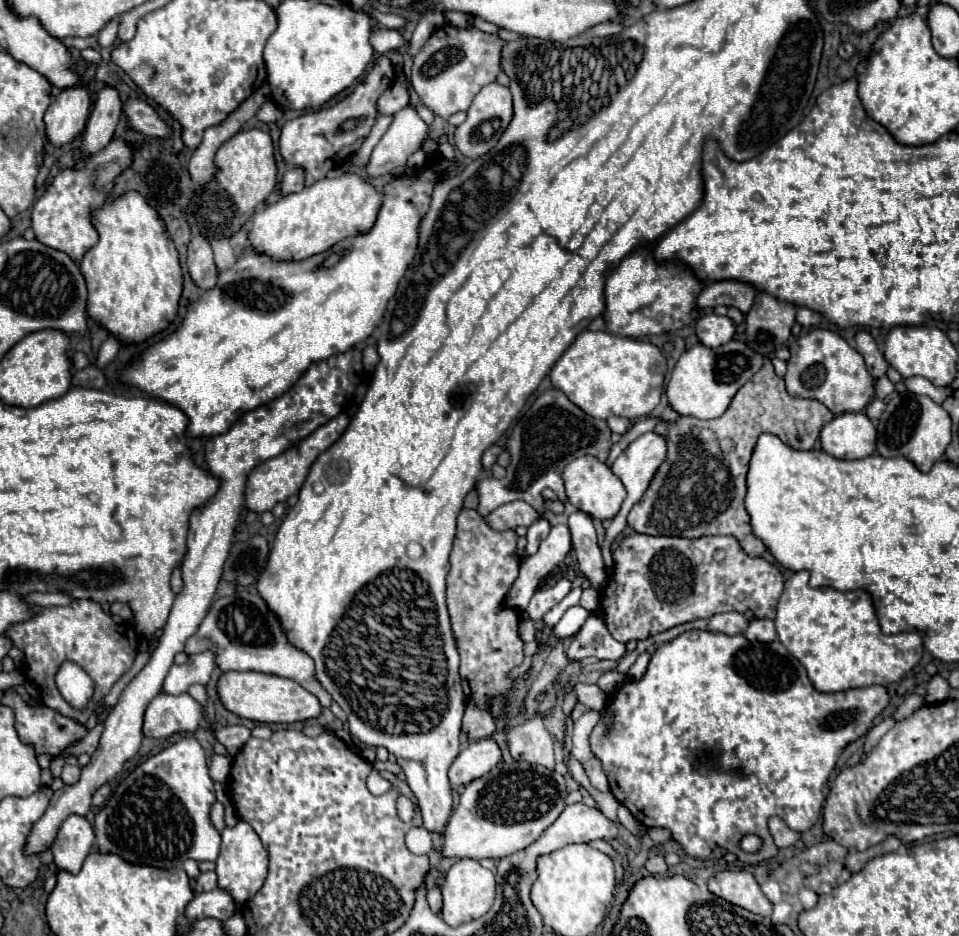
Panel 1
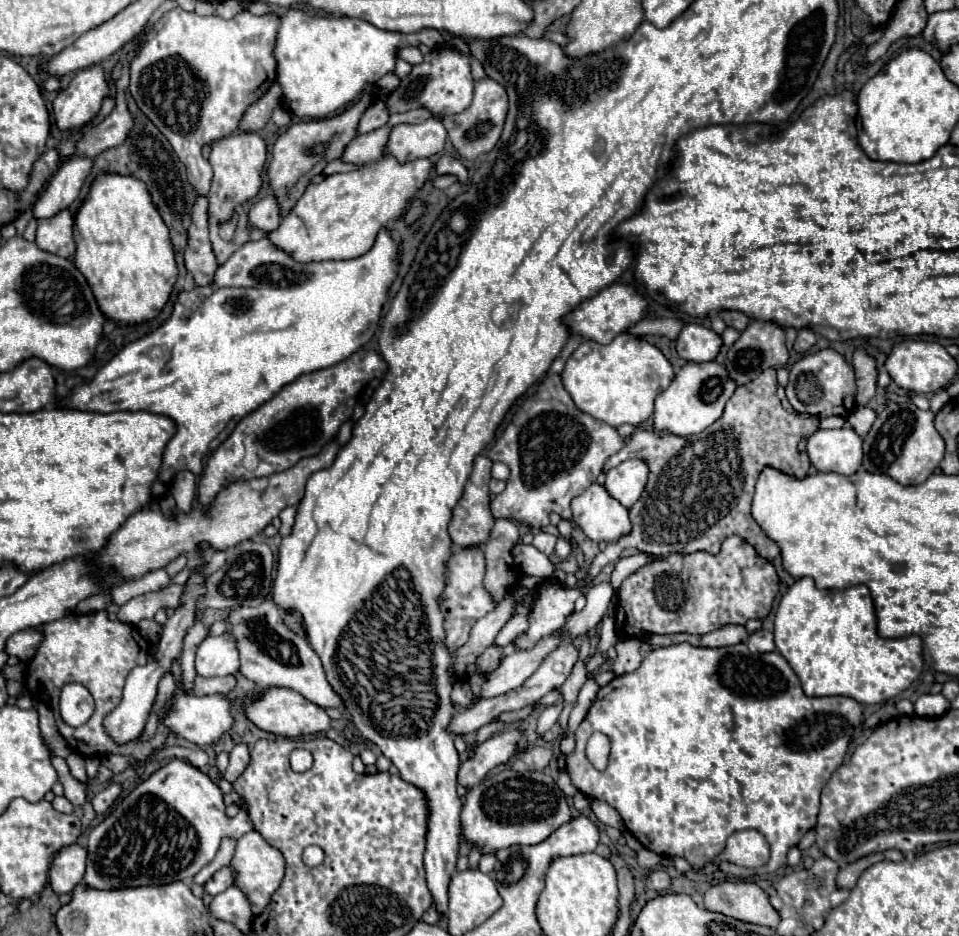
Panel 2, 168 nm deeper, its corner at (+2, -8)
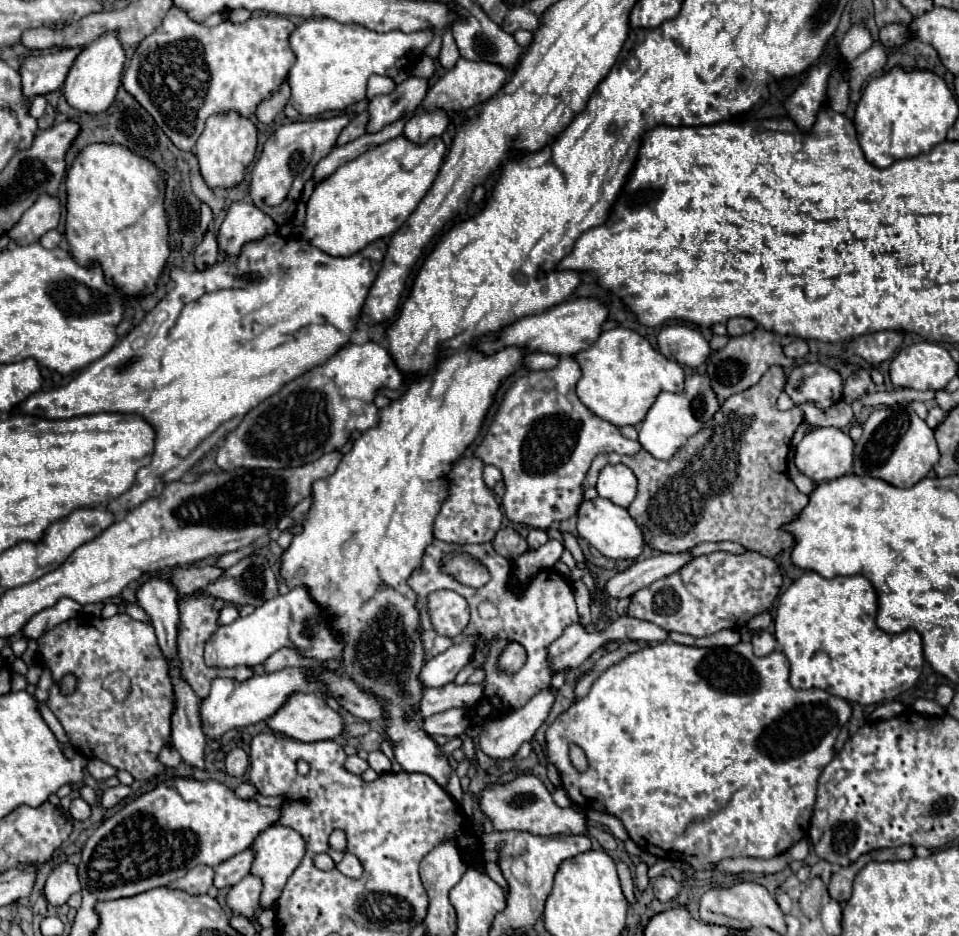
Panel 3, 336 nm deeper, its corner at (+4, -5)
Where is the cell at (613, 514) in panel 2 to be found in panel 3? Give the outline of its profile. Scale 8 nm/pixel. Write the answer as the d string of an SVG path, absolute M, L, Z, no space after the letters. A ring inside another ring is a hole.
M585 499L577 511L577 531L607 559L637 559L643 551L643 535L627 509L611 503L609 499Z

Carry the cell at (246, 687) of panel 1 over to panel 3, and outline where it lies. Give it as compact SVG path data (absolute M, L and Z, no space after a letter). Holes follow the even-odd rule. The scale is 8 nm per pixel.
M293 693L281 709L273 717L269 717L267 725L281 735L287 735L297 741L323 741L323 739L337 739L343 729L343 721L337 711L333 711L321 693Z

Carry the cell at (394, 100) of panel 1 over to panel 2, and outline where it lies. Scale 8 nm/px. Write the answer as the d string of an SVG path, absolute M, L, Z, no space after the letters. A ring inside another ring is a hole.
M375 100L363 114L361 122L359 122L359 132L361 134L367 134L367 132L373 132L375 128L381 128L385 122L389 120L389 112L385 108L385 104L379 104L379 100Z

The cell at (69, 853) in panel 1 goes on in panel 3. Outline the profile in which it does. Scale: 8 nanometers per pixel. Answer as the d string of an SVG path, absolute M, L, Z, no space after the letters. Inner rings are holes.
M63 861L47 877L45 899L53 905L63 905L79 889L81 889L81 885L79 885L79 877L77 877L77 867L69 861Z

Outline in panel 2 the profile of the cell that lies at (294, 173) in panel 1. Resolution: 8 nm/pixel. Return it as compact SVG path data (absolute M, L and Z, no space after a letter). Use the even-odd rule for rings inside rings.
M267 196L259 202L255 202L247 212L249 228L261 230L265 234L279 228L281 216L279 216L279 204L275 204L275 196Z

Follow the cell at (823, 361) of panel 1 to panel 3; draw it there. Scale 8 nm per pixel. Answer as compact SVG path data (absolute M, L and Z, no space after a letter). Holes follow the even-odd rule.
M805 363L791 369L785 391L795 403L811 403L819 409L829 409L843 395L843 379L825 363Z

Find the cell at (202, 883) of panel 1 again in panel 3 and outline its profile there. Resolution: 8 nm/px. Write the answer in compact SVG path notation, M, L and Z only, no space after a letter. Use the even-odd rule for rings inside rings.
M245 849L243 853L233 855L231 859L223 861L221 865L215 867L213 885L217 889L223 889L223 887L231 887L231 885L239 883L245 875L249 875L251 863L253 863L253 851L251 849Z

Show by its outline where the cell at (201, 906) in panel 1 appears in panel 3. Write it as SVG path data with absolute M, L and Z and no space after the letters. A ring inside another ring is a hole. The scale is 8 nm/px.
M247 875L229 889L227 907L233 913L251 919L259 911L259 893L261 893L261 881L253 875Z

